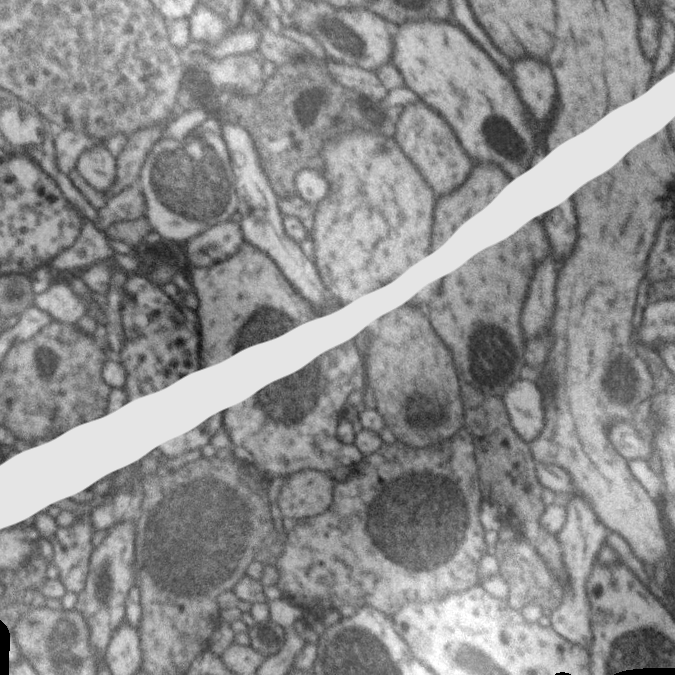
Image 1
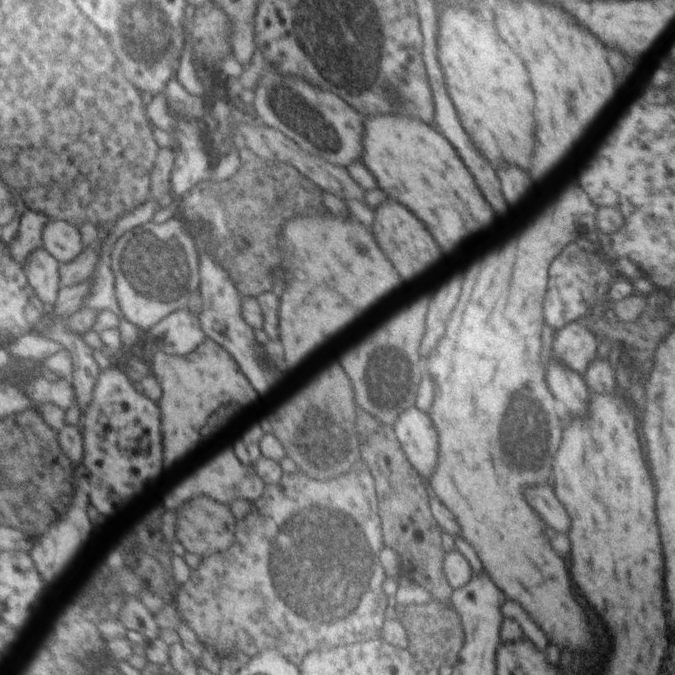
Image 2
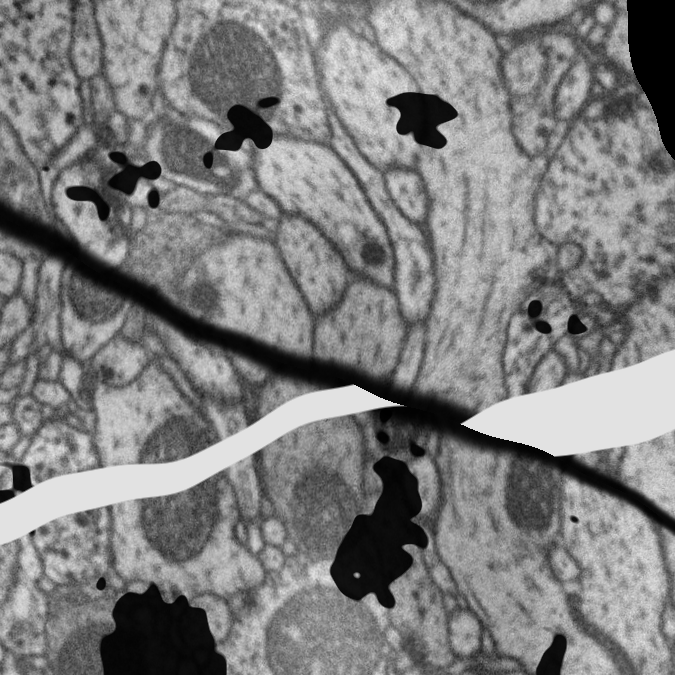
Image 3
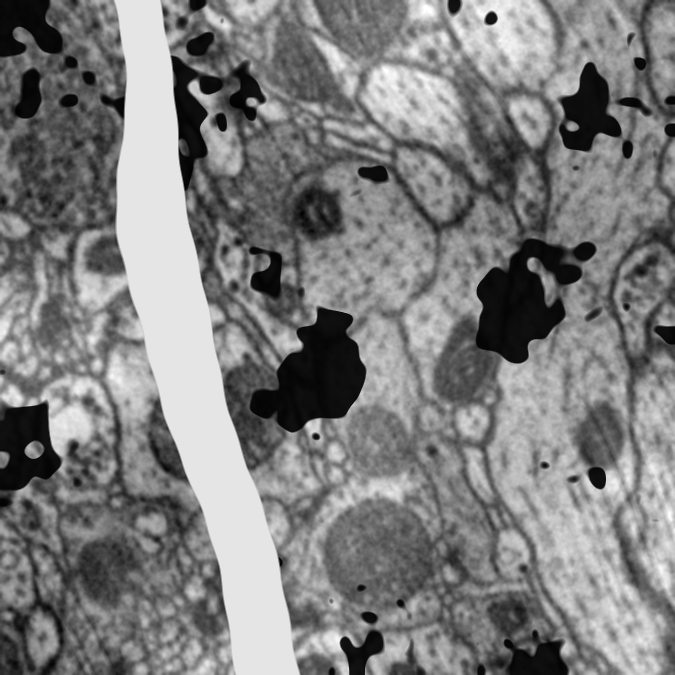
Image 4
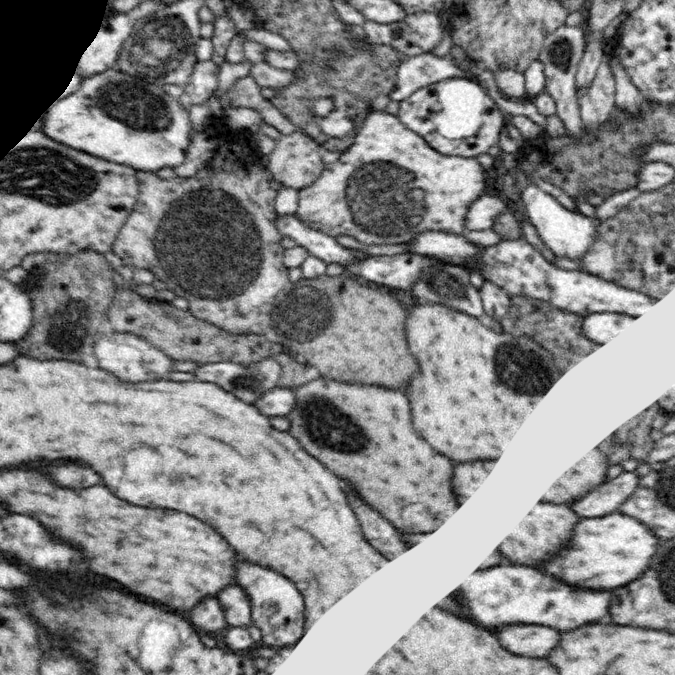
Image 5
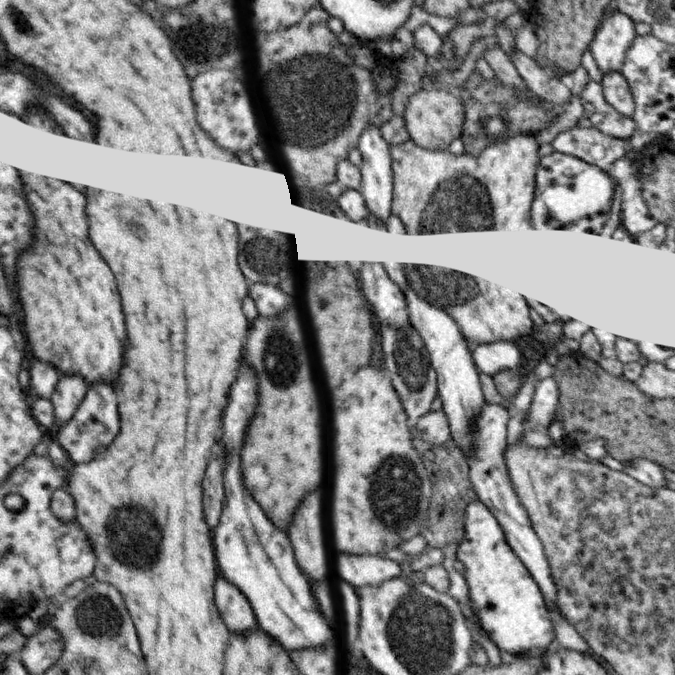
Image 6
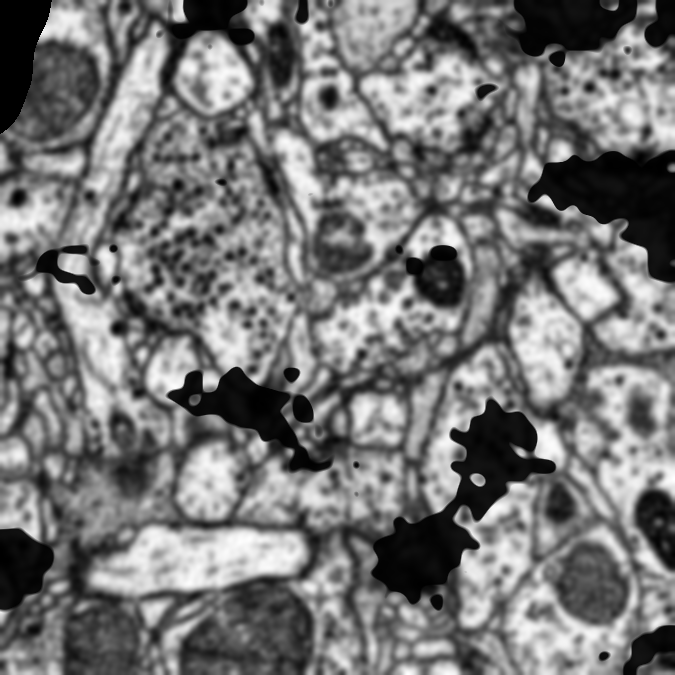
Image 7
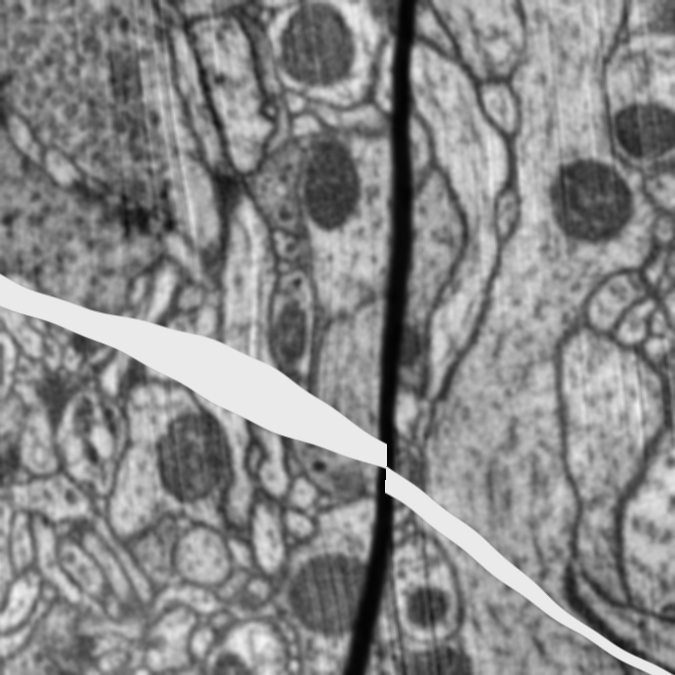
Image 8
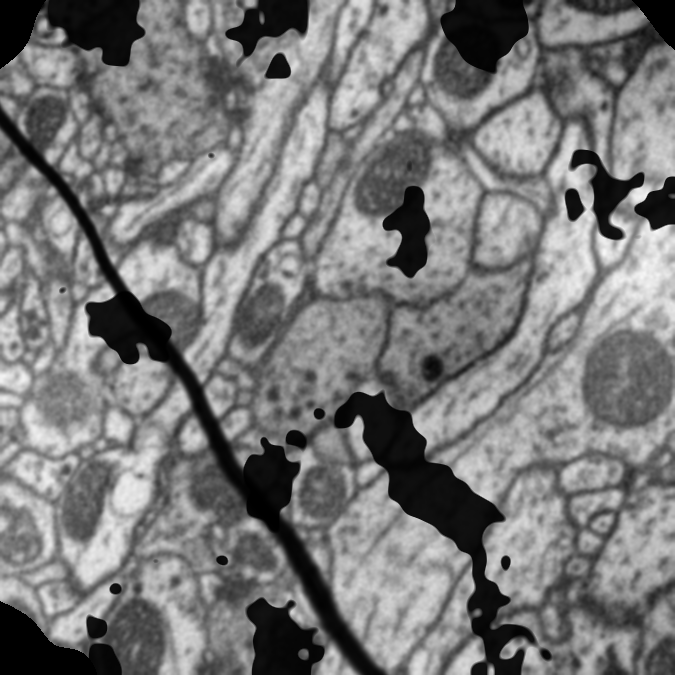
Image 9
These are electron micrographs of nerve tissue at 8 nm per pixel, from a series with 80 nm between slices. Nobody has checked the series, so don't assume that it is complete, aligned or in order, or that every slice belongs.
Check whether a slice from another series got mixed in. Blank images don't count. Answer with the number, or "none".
7

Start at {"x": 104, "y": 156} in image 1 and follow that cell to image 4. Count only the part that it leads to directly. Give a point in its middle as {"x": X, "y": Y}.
{"x": 10, "y": 225}

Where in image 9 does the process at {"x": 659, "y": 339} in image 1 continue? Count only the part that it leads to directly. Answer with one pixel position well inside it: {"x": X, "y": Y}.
{"x": 582, "y": 508}

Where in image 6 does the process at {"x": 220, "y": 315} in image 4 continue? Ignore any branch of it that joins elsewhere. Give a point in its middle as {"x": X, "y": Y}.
{"x": 501, "y": 355}

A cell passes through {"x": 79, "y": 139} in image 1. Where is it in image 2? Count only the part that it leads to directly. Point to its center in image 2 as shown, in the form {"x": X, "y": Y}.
{"x": 30, "y": 239}

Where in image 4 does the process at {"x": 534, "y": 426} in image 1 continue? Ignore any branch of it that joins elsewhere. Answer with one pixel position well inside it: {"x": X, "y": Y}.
{"x": 473, "y": 421}

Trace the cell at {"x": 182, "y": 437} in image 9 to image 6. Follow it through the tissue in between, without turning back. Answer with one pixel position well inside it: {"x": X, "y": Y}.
{"x": 376, "y": 183}

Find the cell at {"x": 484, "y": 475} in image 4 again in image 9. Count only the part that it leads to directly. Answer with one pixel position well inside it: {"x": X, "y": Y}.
{"x": 321, "y": 493}

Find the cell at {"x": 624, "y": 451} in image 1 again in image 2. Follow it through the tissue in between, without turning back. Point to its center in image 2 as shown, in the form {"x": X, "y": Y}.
{"x": 542, "y": 499}

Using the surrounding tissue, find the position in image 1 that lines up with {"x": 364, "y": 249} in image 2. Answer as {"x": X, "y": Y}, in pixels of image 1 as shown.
{"x": 387, "y": 146}

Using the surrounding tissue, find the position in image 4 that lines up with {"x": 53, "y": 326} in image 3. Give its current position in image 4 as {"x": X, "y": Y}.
{"x": 66, "y": 281}

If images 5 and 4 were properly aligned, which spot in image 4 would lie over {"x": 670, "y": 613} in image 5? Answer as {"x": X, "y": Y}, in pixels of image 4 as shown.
{"x": 412, "y": 4}

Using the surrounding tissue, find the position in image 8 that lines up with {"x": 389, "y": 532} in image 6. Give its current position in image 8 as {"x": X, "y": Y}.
{"x": 346, "y": 158}

